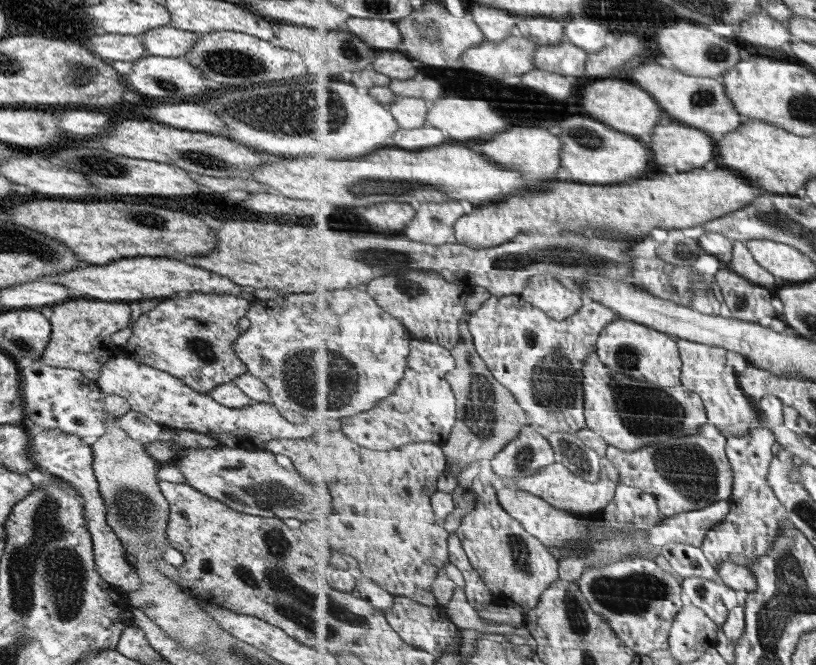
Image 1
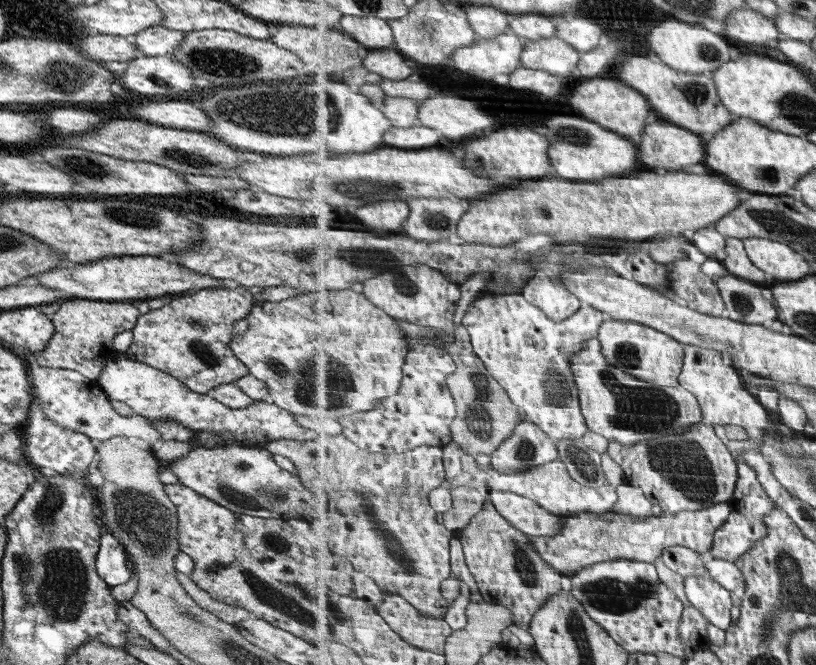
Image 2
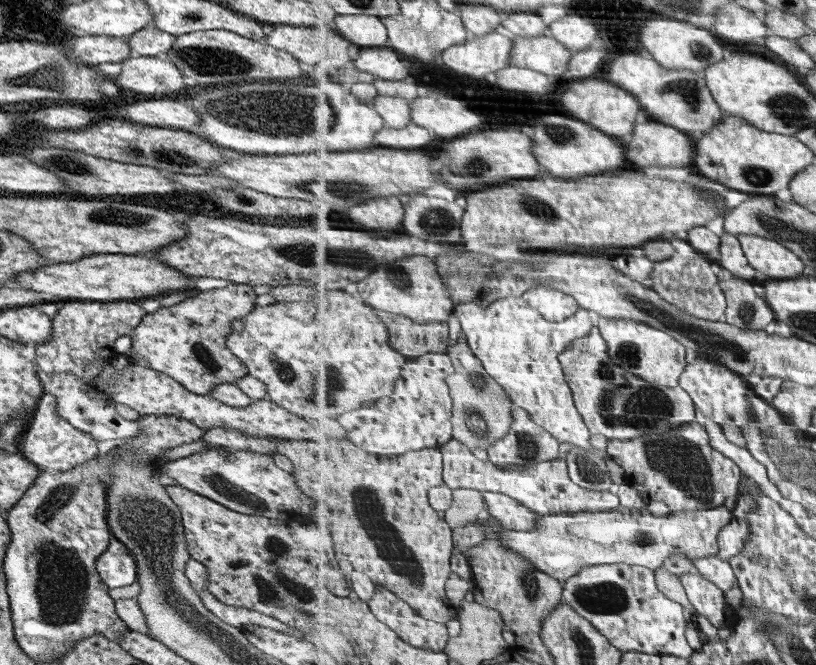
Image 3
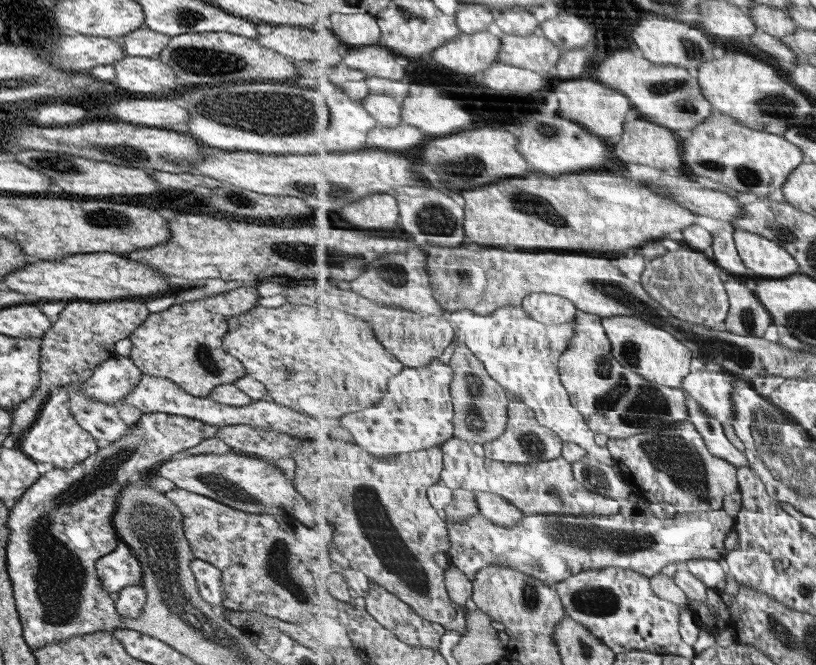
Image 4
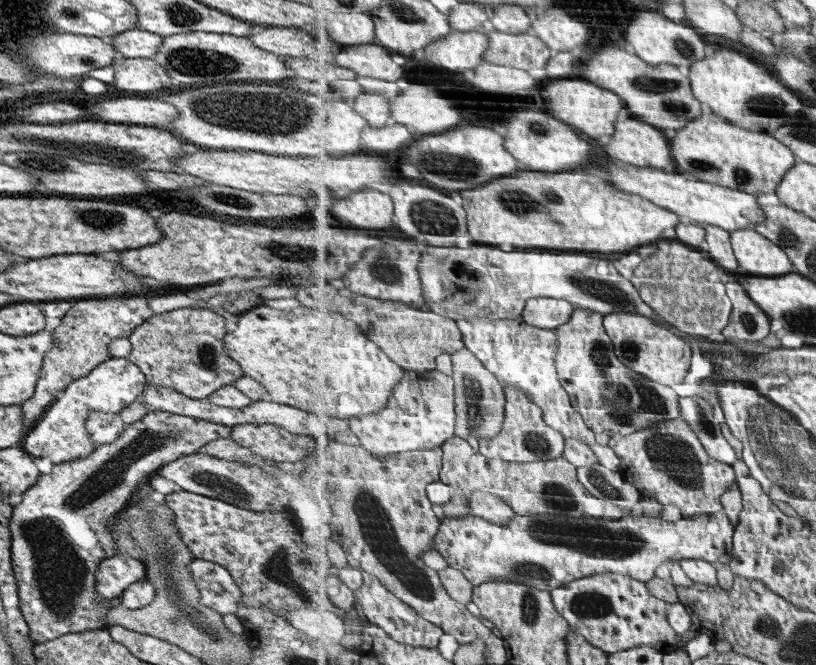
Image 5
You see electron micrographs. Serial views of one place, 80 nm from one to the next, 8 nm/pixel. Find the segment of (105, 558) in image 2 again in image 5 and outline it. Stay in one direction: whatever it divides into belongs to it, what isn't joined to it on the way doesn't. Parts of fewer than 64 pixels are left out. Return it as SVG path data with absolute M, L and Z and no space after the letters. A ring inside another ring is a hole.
M113 555L103 559L95 569L95 594L109 601L120 598L130 584L145 580L144 566L127 555Z

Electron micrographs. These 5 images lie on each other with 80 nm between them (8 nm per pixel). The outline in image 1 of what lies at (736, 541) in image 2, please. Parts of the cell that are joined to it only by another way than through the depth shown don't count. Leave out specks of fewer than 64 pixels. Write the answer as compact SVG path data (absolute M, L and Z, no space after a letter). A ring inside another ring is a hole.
M769 394L758 402L757 407L762 414L762 427L751 428L742 437L728 437L727 453L736 474L732 498L729 500L731 511L722 524L717 524L711 530L702 546L708 560L714 565L731 562L748 566L752 560L765 556L779 539L781 521L788 520L788 512L773 492L768 479L769 467L779 450L771 428L785 425L784 404L774 394Z

